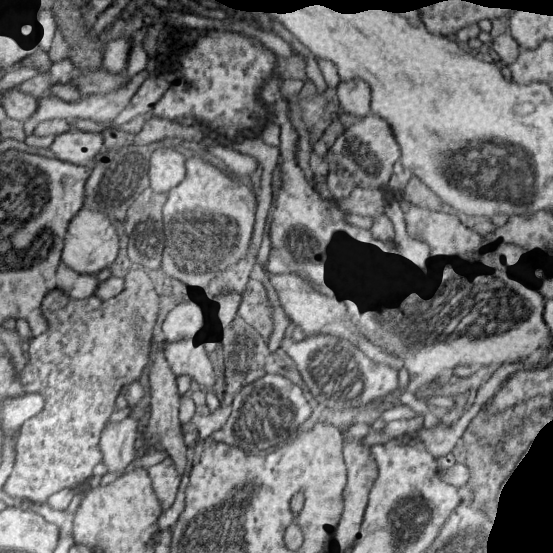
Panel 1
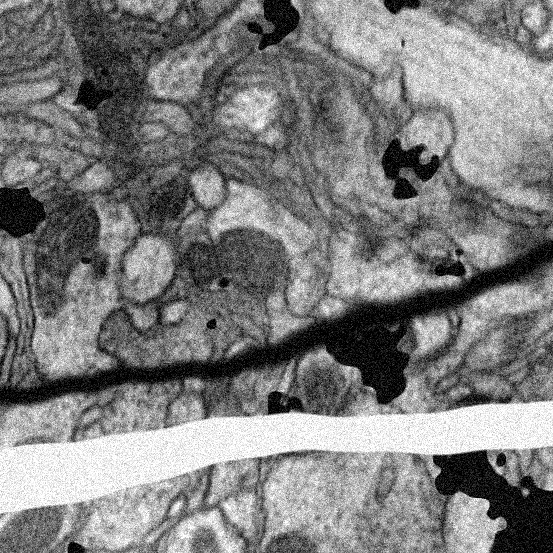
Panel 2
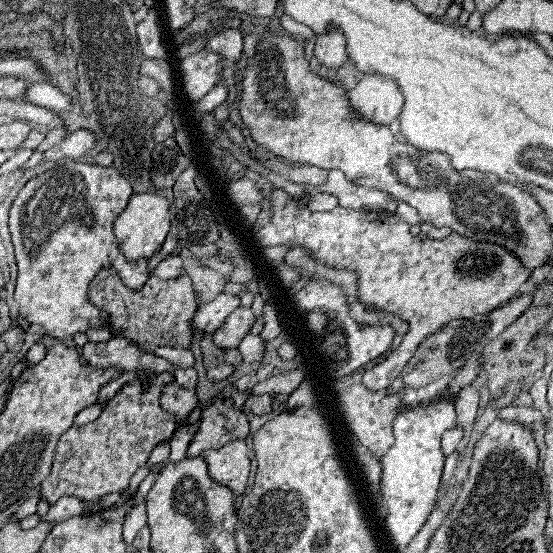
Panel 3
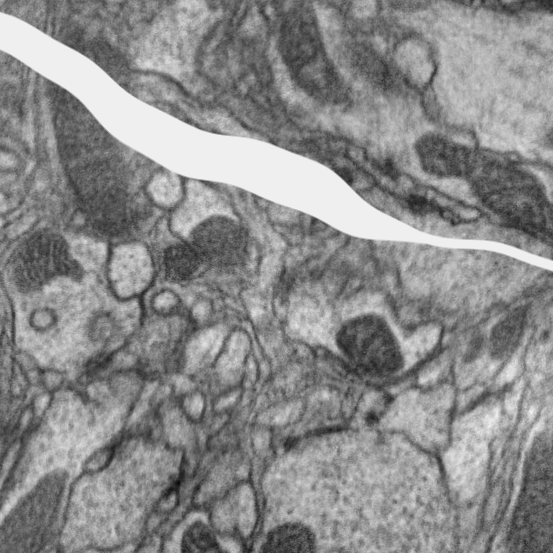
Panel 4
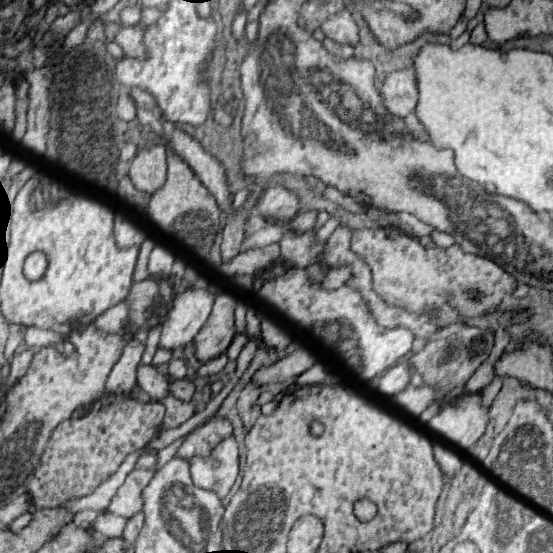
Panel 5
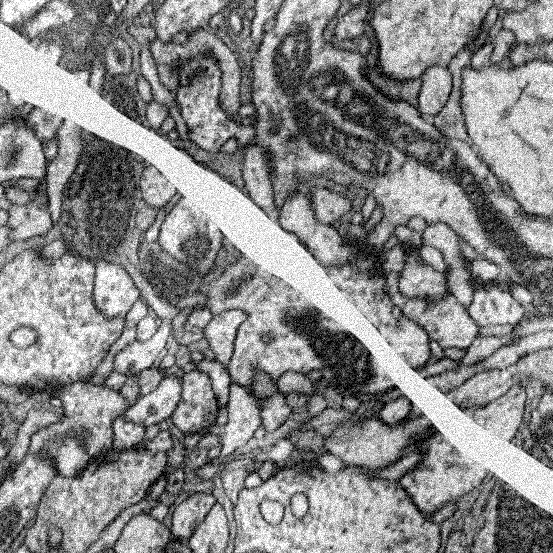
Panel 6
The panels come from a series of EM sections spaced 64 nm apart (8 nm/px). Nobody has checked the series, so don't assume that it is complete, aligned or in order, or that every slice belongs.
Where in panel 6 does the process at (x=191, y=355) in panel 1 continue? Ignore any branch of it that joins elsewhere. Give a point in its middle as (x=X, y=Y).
(x=198, y=407)

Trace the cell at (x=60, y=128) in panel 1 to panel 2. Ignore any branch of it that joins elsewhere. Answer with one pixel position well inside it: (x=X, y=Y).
(x=71, y=161)

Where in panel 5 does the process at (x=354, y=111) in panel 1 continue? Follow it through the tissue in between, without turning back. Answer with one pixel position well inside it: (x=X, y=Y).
(x=343, y=28)

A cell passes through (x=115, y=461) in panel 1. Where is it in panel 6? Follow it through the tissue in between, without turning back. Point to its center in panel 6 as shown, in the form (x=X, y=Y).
(x=127, y=435)

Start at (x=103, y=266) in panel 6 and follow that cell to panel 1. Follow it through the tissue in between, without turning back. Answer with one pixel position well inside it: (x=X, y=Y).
(x=92, y=244)

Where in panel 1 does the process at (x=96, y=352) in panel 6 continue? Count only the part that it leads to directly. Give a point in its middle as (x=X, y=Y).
(x=39, y=196)

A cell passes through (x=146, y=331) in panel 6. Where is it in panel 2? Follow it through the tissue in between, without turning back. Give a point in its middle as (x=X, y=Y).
(x=173, y=313)

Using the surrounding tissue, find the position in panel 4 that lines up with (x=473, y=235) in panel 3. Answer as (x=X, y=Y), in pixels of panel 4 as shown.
(x=503, y=215)

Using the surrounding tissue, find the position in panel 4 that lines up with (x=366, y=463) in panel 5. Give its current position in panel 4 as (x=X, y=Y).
(x=384, y=498)

